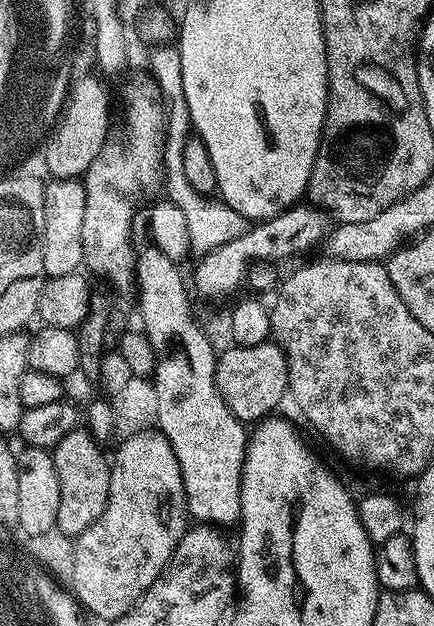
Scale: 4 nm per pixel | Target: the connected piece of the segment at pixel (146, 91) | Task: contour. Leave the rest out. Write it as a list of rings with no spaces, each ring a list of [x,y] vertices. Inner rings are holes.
[[[146,72],[132,77],[122,88],[122,104],[126,109],[122,112],[122,137],[111,138],[104,142],[104,146],[100,150],[100,154],[96,154],[96,159],[92,161],[92,166],[88,166],[84,177],[86,185],[86,201],[84,202],[84,258],[82,263],[87,273],[95,272],[102,280],[107,280],[114,288],[119,288],[120,291],[126,292],[135,287],[136,284],[136,269],[138,266],[139,253],[134,250],[134,223],[138,220],[138,211],[142,207],[145,209],[151,202],[157,201],[164,192],[164,169],[166,166],[166,129],[168,109],[166,99],[162,96],[162,87],[155,79]]]

